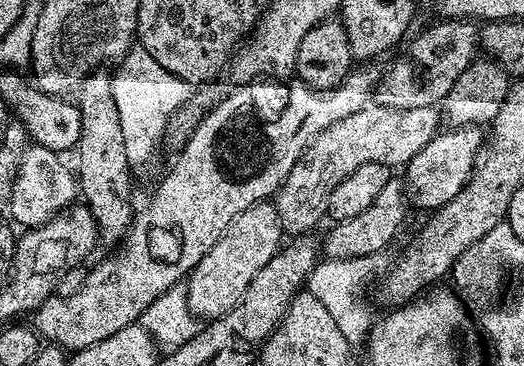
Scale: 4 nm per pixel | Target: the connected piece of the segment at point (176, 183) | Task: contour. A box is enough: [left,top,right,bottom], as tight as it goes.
[30,66,378,350]

